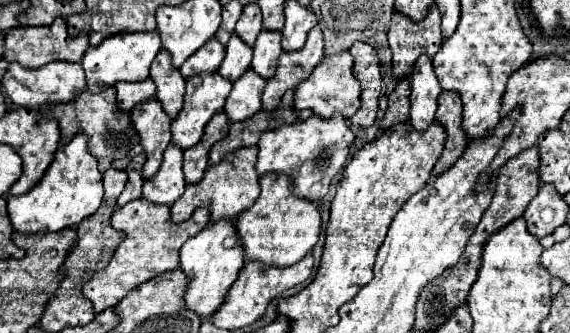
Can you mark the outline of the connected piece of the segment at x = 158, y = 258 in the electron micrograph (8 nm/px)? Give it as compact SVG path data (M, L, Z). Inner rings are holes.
M136 198L120 208L116 208L112 216L112 226L116 230L122 230L126 234L126 240L116 248L116 254L112 256L110 264L96 272L86 284L84 284L84 296L88 296L94 304L94 312L100 314L106 308L114 308L130 290L140 286L142 282L148 282L156 278L162 272L174 270L180 264L180 248L182 244L202 232L210 222L210 210L208 208L196 208L192 218L180 224L174 224L168 212L168 206L152 204L146 198Z

